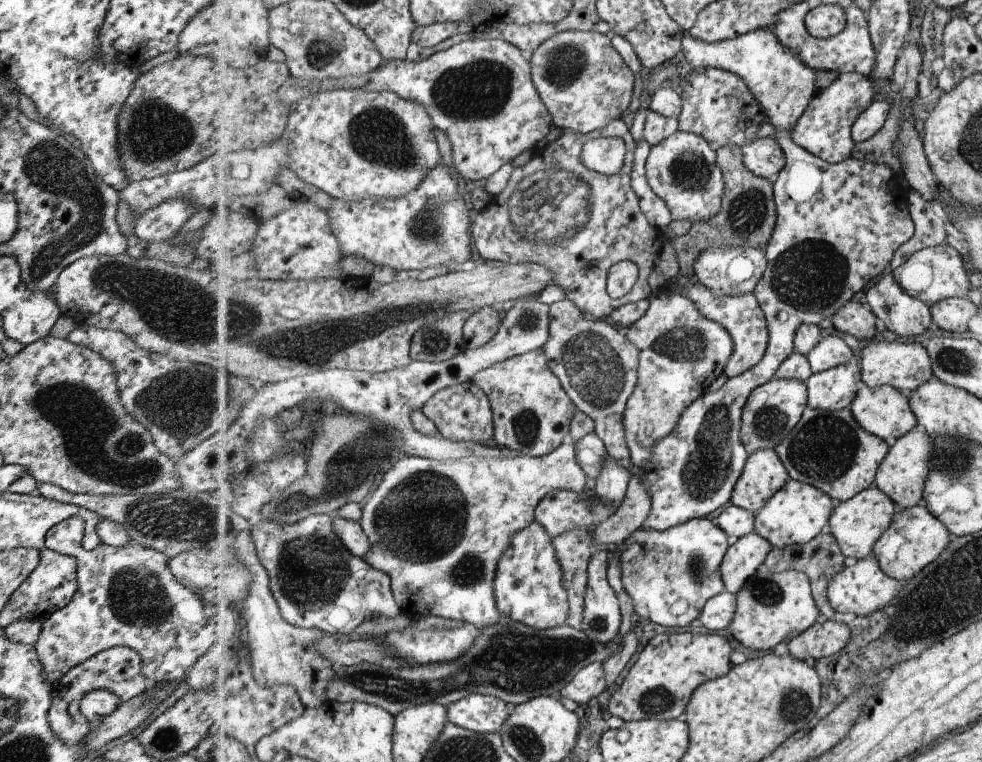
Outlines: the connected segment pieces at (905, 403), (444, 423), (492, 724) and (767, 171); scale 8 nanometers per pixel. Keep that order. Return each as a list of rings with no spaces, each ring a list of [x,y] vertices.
[[[891,385],[873,388],[865,386],[859,389],[850,409],[853,411],[857,422],[867,432],[880,436],[890,443],[899,440],[908,432],[919,429],[917,415],[911,408],[909,396]]]
[[[474,380],[437,392],[423,408],[440,433],[452,441],[471,441],[485,444],[494,438],[494,412],[488,394]]]
[[[475,693],[448,709],[449,720],[457,726],[481,734],[500,733],[509,718],[507,703],[495,695]]]
[[[764,134],[750,145],[745,145],[742,151],[746,167],[757,176],[775,181],[775,178],[785,168],[784,149],[771,134]]]

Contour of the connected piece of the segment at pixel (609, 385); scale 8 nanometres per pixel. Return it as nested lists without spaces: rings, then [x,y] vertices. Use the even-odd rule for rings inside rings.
[[[565,298],[550,305],[550,312],[552,319],[550,337],[544,346],[549,368],[560,378],[563,388],[569,393],[578,410],[596,420],[596,433],[605,441],[608,454],[629,470],[631,480],[632,452],[626,439],[624,414],[628,400],[632,398],[633,391],[636,390],[640,380],[640,348],[629,340],[623,328],[617,327],[608,319],[586,317],[576,302],[571,299]]]

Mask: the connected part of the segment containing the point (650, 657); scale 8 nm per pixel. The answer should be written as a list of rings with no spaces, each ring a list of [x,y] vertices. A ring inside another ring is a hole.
[[[662,632],[648,641],[638,659],[610,700],[609,710],[626,721],[647,719],[679,719],[683,717],[693,693],[702,684],[729,674],[733,668],[732,644],[719,634],[691,634],[691,632]]]

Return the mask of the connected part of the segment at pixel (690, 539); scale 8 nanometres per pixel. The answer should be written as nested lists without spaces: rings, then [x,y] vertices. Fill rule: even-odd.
[[[701,517],[664,531],[641,527],[620,545],[621,576],[627,592],[634,600],[636,613],[669,628],[685,628],[699,619],[705,605],[726,590],[721,567],[729,550],[726,533],[715,520]]]

